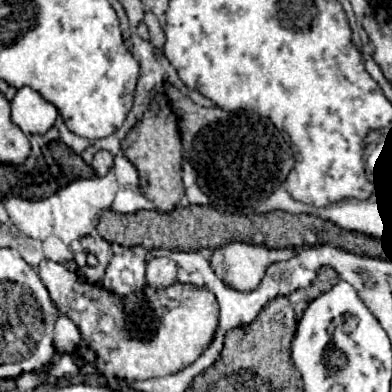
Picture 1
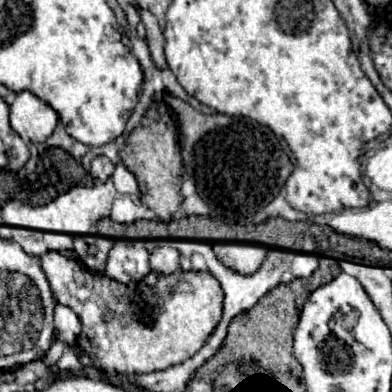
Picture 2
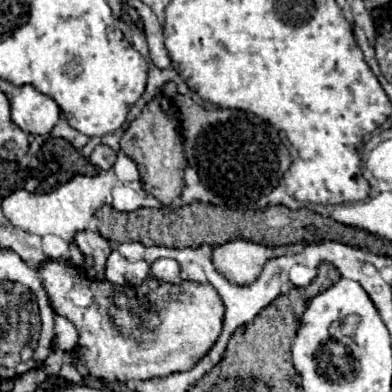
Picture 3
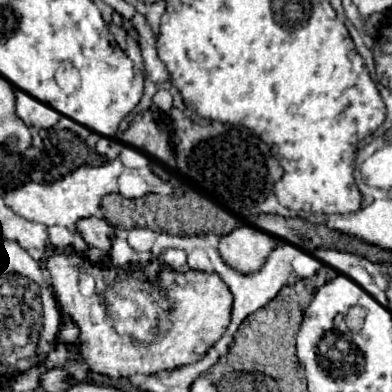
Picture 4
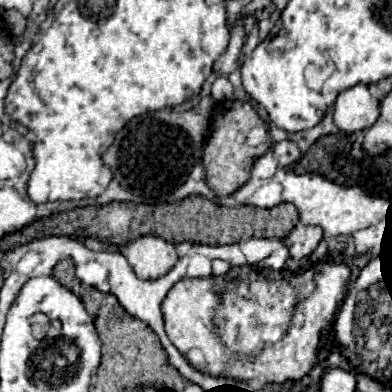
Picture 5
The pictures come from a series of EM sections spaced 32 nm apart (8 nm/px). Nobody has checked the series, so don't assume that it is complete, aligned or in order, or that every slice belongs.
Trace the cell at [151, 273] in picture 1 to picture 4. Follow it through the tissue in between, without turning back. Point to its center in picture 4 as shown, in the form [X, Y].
[176, 260]

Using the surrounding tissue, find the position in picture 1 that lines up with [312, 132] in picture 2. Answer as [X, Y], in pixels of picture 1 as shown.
[313, 124]

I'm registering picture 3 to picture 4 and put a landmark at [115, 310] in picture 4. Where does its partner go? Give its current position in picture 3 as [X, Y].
[111, 317]

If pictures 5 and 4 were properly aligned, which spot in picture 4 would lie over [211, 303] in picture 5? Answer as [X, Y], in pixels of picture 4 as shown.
[185, 294]

